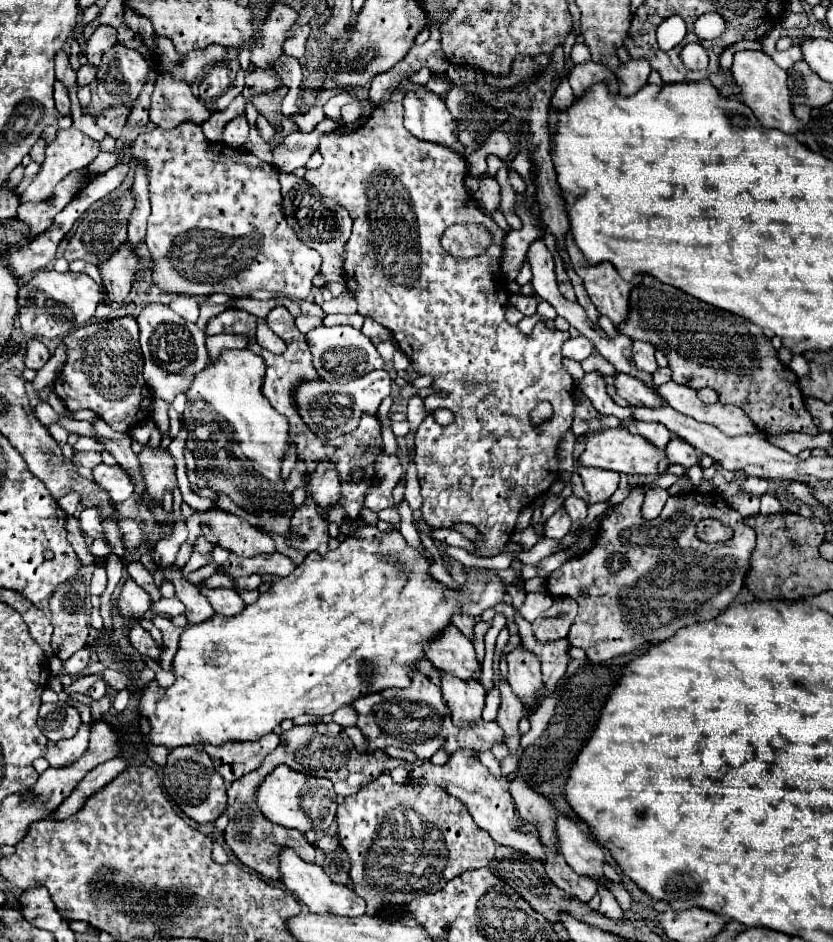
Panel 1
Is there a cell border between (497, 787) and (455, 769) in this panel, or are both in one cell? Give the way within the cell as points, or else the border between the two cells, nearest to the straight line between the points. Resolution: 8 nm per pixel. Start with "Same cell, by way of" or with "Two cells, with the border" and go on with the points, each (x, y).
Same cell, by way of (479, 781)

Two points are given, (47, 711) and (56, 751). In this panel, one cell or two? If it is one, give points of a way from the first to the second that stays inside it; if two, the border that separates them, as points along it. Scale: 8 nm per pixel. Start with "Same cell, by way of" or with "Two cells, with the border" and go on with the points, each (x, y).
Two cells, with the border (48, 741), (60, 742), (61, 740), (72, 738), (78, 732), (79, 726), (82, 723)

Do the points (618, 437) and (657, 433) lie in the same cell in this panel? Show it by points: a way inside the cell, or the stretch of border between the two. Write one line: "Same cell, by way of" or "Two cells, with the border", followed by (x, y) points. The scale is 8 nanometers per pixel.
Two cells, with the border (627, 428), (631, 434), (646, 438), (653, 446), (656, 446), (656, 449), (665, 450)

